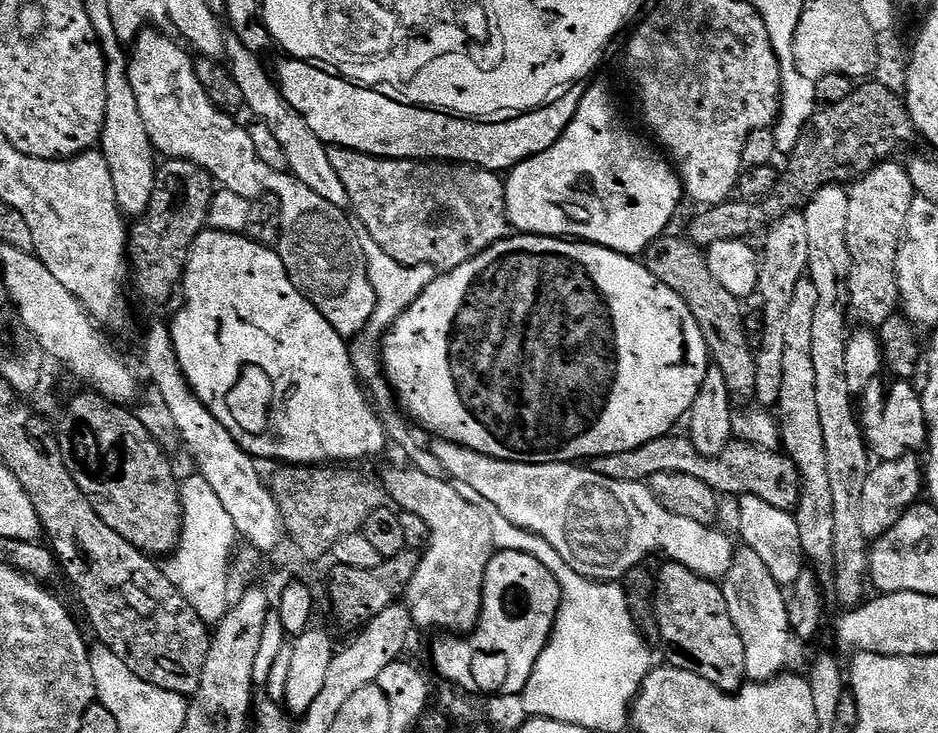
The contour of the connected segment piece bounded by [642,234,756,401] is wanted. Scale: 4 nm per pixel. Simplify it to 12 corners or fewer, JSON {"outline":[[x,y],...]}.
{"outline":[[683,235],[642,263],[690,306],[711,363],[737,401],[755,394],[742,302]]}

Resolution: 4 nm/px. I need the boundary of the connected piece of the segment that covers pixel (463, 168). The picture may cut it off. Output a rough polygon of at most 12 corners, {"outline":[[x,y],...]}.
{"outline":[[328,153],[394,262],[457,268],[509,235],[504,180]]}

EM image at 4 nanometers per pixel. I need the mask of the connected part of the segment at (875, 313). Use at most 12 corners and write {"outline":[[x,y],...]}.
{"outline":[[903,163],[848,188],[850,316],[897,315],[896,255],[917,194]]}

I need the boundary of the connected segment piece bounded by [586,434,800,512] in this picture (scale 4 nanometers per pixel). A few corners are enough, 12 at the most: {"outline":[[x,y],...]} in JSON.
{"outline":[[687,435],[597,456],[618,482],[690,474],[721,497],[792,512],[800,475],[783,451],[733,439],[717,456]]}

